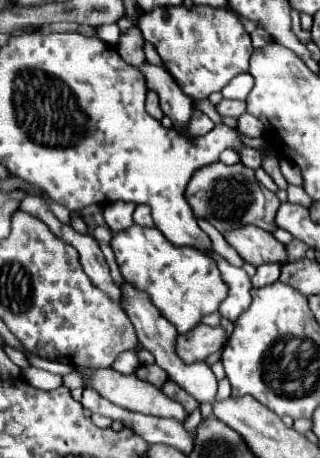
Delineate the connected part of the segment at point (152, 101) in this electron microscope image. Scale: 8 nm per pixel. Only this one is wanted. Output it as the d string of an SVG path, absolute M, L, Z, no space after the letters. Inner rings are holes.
M148 91L148 95L146 95L146 109L150 111L150 115L154 119L162 119L164 117L164 113L160 109L160 103L158 103L158 95L154 91Z

